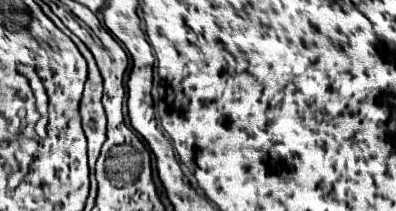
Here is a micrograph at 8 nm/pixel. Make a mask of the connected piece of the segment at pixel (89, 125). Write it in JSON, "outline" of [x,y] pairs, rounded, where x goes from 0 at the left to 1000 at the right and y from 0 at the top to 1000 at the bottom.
{"outline":[[[205,190],[189,199],[199,237],[210,246],[220,303],[225,303],[225,370],[215,389],[215,436],[205,464],[205,578],[215,626],[265,626],[265,521],[255,493],[255,436],[260,436],[260,379],[245,332],[245,303],[215,209]]]}

